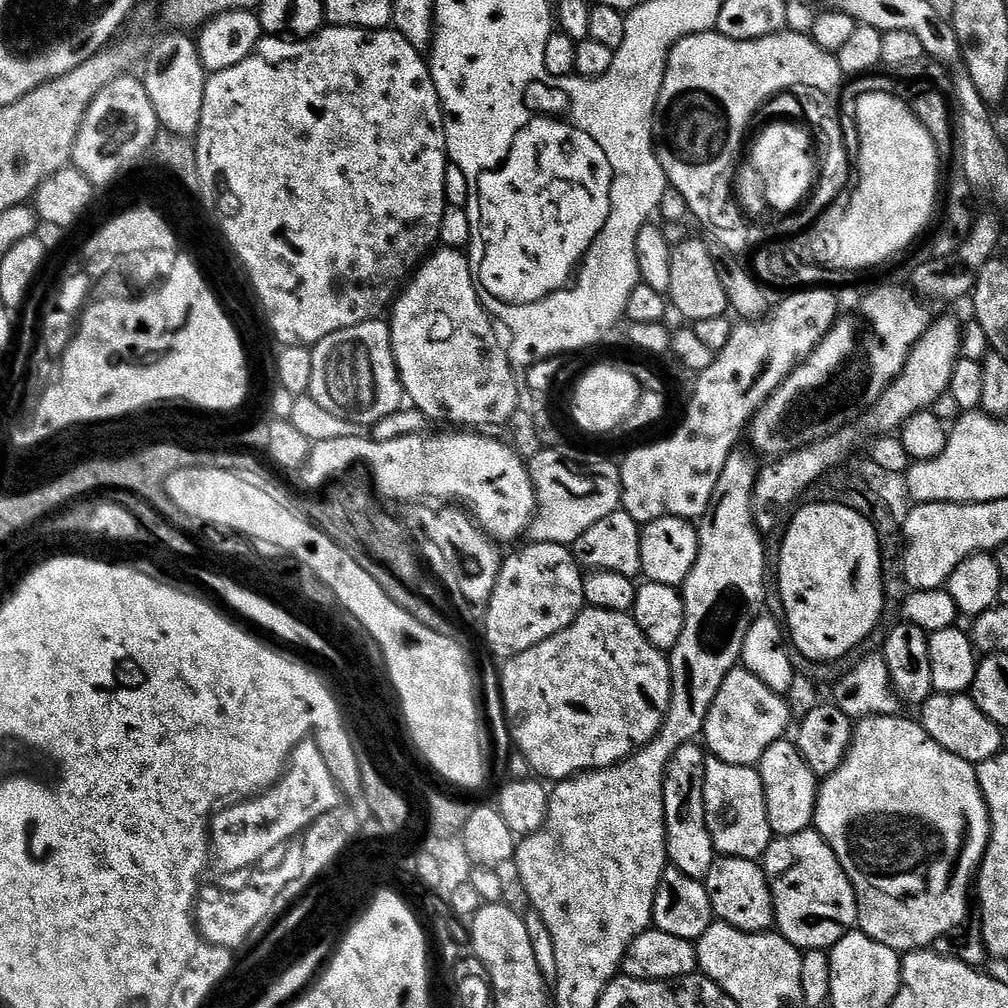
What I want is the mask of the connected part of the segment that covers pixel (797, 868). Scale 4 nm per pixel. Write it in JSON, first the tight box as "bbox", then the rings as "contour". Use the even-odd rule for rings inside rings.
{"bbox":[762,830,857,950],"contour":[[[809,830],[789,836],[776,836],[772,845],[764,851],[762,867],[768,879],[770,894],[774,902],[775,927],[780,935],[786,937],[795,948],[830,950],[847,932],[853,931],[857,927],[856,891],[846,870],[842,870],[834,850],[830,850],[826,838],[822,838],[820,832]]]}

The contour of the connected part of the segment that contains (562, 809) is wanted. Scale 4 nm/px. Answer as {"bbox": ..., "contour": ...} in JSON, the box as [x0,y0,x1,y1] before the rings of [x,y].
{"bbox":[514,454,768,986],"contour":[[[734,454],[726,462],[726,466],[720,475],[718,482],[717,497],[714,501],[714,507],[711,509],[710,517],[712,521],[702,528],[702,547],[698,558],[694,562],[694,570],[685,578],[682,585],[682,595],[685,604],[685,626],[681,636],[678,638],[676,647],[670,652],[670,663],[672,666],[672,705],[668,708],[668,715],[664,718],[664,725],[660,728],[657,736],[652,743],[644,745],[635,755],[628,759],[619,761],[617,764],[608,768],[598,768],[595,770],[585,770],[571,779],[559,781],[555,785],[556,793],[551,793],[548,807],[546,809],[546,819],[543,821],[541,831],[537,834],[536,840],[528,840],[524,845],[522,843],[515,849],[514,864],[520,867],[520,880],[524,883],[524,892],[528,895],[528,905],[523,905],[519,909],[526,917],[526,929],[534,930],[545,926],[550,934],[552,946],[550,952],[558,958],[560,966],[559,976],[564,985],[570,986],[571,983],[584,974],[590,972],[600,972],[606,978],[613,977],[617,968],[621,965],[622,957],[632,939],[638,934],[648,931],[652,924],[652,907],[656,891],[660,885],[660,880],[664,877],[665,868],[669,867],[668,847],[666,846],[666,806],[664,805],[664,776],[668,772],[668,763],[677,749],[685,743],[693,743],[703,735],[705,718],[708,716],[710,706],[714,698],[718,698],[718,689],[722,687],[722,682],[726,682],[726,674],[734,670],[742,660],[742,646],[746,642],[746,634],[750,634],[750,626],[763,615],[766,602],[766,582],[768,580],[768,556],[764,553],[764,540],[760,537],[760,532],[756,529],[756,520],[752,517],[754,511],[754,489],[757,484],[758,468],[752,464],[747,464],[740,457],[740,454]]]}

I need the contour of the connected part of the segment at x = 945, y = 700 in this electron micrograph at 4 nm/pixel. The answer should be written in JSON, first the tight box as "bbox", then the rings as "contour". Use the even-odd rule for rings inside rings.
{"bbox":[918,692,1005,766],"contour":[[[936,692],[923,701],[921,708],[924,709],[918,715],[918,720],[924,725],[926,734],[930,734],[930,738],[938,742],[942,750],[950,750],[950,754],[962,758],[970,765],[975,766],[1000,755],[1005,747],[1005,733],[997,724],[990,722],[986,714],[982,714],[971,695],[962,692]]]}

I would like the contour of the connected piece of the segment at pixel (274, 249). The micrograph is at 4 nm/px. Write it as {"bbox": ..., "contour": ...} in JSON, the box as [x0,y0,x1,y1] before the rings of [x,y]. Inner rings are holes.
{"bbox":[202,26,450,337],"contour":[[[328,26],[314,36],[287,39],[269,40],[269,38],[264,38],[257,45],[256,51],[242,62],[238,62],[237,65],[230,66],[229,69],[224,69],[221,72],[211,73],[205,90],[202,117],[208,121],[208,124],[216,124],[218,114],[224,116],[224,120],[220,120],[220,124],[216,124],[216,164],[220,164],[219,172],[224,172],[224,176],[228,176],[228,188],[232,188],[232,196],[236,196],[236,204],[232,204],[232,208],[236,208],[236,212],[232,212],[232,220],[228,220],[228,232],[232,232],[232,240],[236,240],[236,244],[244,244],[244,248],[252,248],[252,252],[256,252],[256,244],[264,244],[264,248],[268,248],[268,256],[272,256],[272,260],[288,260],[288,264],[292,264],[292,272],[296,272],[296,280],[300,280],[300,288],[296,288],[296,320],[300,320],[300,324],[304,324],[304,328],[308,328],[308,332],[312,332],[312,336],[326,337],[344,327],[350,327],[360,321],[375,317],[382,313],[380,311],[383,308],[387,309],[391,306],[392,292],[396,292],[396,288],[400,288],[400,280],[405,280],[408,276],[408,268],[412,268],[412,264],[416,264],[416,260],[420,260],[424,248],[429,247],[428,240],[432,240],[432,236],[436,236],[436,223],[440,221],[440,196],[444,196],[444,160],[450,156],[447,144],[448,133],[440,126],[440,112],[437,112],[436,108],[436,95],[439,92],[436,89],[434,78],[431,76],[429,61],[425,54],[423,56],[415,48],[416,44],[407,35],[397,30]]]}

